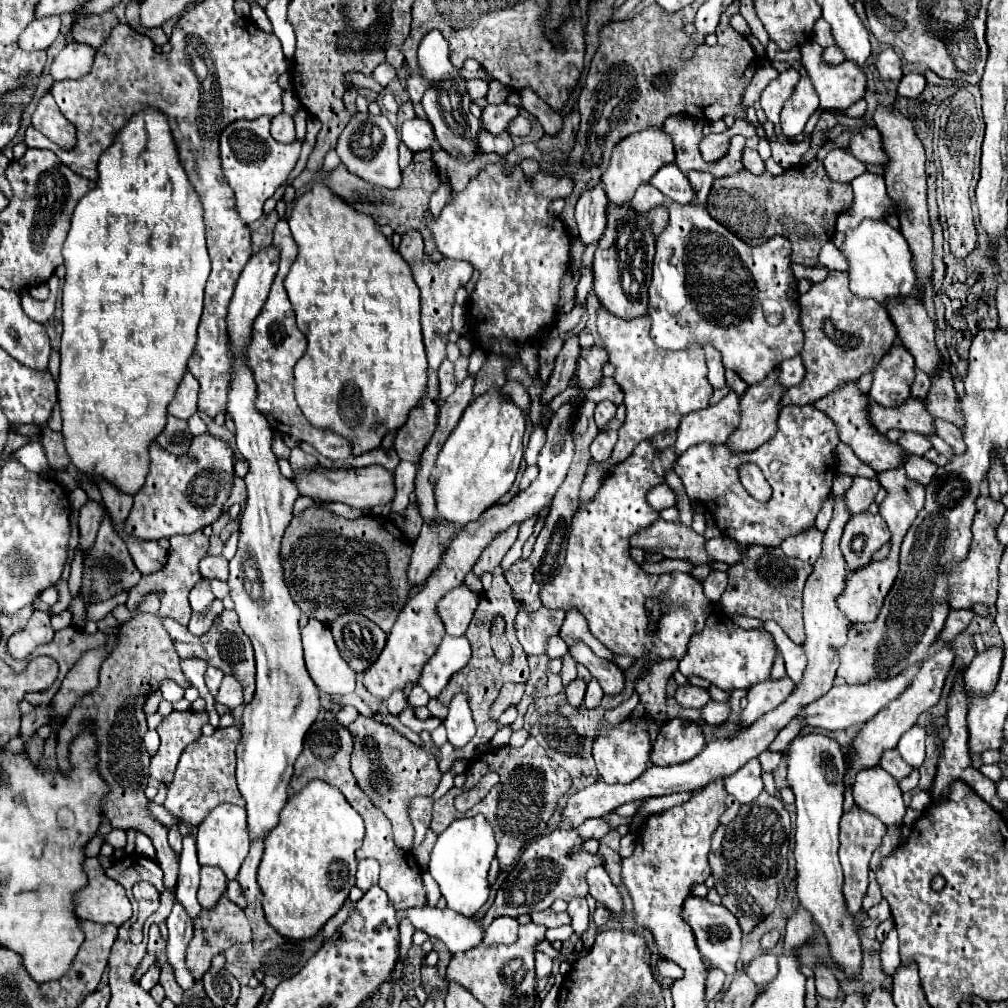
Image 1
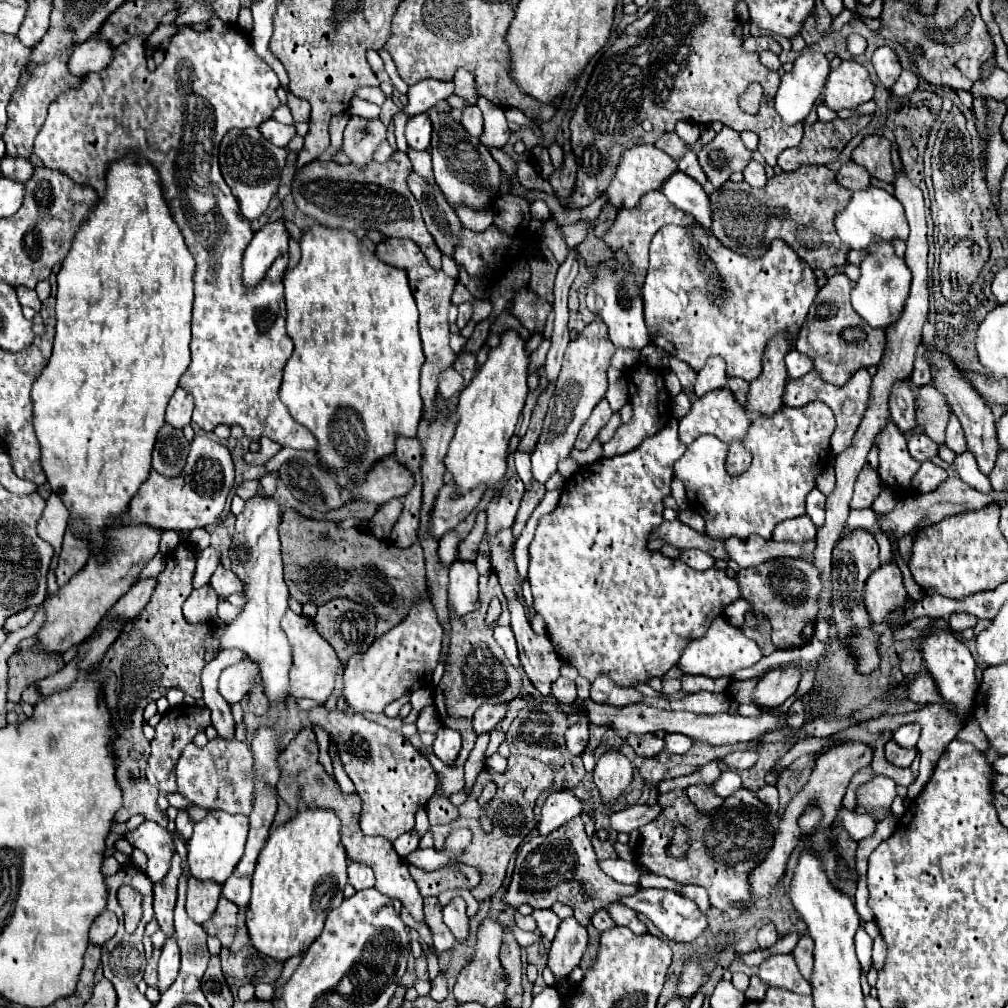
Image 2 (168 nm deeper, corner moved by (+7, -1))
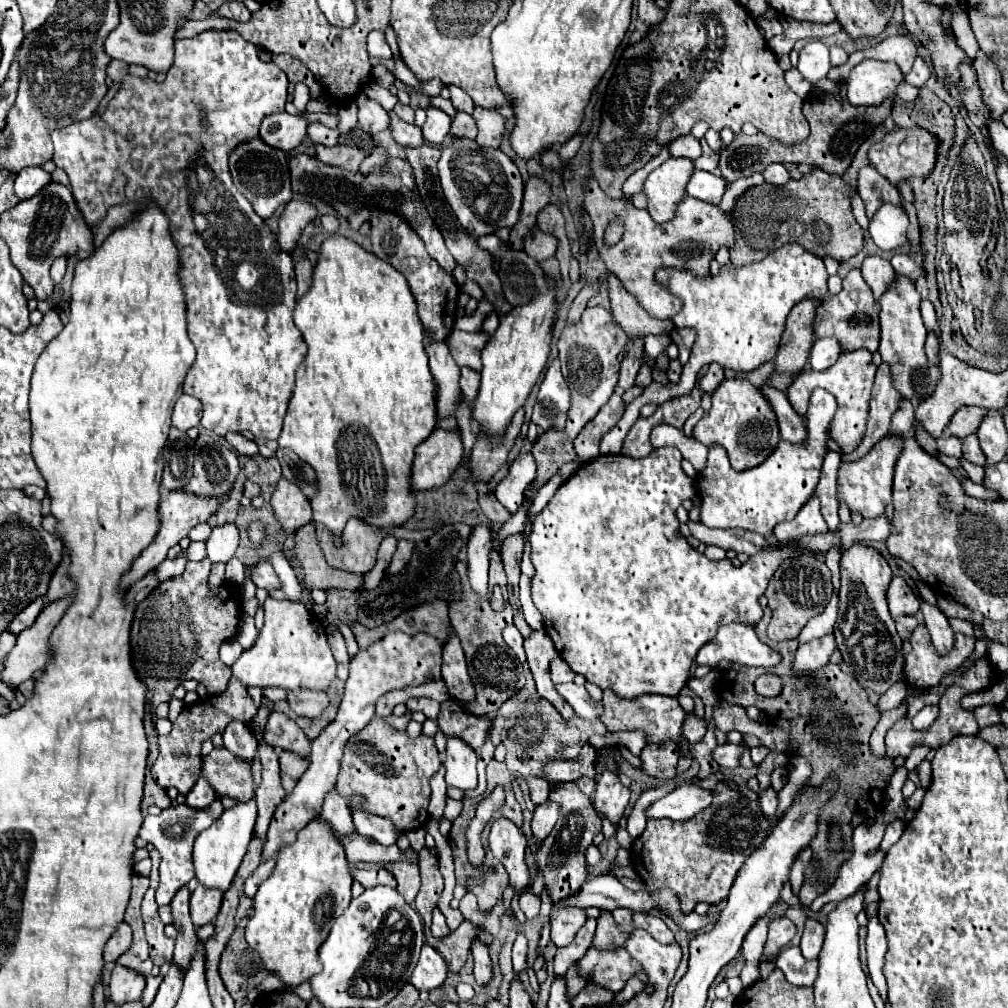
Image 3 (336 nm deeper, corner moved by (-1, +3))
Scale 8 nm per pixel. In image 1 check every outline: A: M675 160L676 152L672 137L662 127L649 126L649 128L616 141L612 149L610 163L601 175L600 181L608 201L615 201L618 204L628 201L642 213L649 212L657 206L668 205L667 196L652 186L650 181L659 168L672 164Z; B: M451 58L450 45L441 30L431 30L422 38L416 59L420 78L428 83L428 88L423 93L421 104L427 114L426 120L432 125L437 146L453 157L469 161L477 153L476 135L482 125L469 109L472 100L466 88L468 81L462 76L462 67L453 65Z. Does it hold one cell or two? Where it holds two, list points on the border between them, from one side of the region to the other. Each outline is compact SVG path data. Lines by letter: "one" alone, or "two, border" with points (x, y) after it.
A: two, border (649, 183), (642, 184), (635, 191), (630, 201)
B: one

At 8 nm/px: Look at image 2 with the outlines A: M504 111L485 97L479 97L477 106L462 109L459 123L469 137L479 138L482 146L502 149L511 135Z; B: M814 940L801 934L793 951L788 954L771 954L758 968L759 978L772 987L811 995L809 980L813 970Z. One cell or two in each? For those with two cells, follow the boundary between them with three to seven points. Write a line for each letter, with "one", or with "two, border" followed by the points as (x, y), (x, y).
A: two, border (477, 106), (482, 119), (482, 129), (479, 138)
B: two, border (791, 953), (795, 965), (808, 980)

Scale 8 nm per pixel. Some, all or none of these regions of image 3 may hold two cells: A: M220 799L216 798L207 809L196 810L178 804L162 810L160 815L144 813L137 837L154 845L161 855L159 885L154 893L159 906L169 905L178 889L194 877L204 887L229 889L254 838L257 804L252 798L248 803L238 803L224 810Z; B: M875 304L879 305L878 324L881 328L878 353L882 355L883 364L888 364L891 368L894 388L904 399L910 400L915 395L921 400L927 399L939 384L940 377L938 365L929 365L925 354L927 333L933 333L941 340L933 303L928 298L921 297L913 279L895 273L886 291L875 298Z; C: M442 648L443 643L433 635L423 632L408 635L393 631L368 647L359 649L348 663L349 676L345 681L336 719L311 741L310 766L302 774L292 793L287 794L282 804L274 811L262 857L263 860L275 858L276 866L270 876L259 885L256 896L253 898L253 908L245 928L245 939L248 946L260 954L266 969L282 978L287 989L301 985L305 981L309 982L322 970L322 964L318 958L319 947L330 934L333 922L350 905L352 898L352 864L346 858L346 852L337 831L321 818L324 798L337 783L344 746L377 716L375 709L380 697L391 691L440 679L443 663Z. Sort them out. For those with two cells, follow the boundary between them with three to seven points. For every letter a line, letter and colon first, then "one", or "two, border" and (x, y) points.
A: two, border (225, 810), (194, 839), (192, 846), (192, 868), (195, 876)
B: two, border (922, 298), (919, 304), (919, 311), (927, 332)
C: two, border (320, 818), (310, 820), (292, 842), (282, 844), (275, 852), (275, 857)

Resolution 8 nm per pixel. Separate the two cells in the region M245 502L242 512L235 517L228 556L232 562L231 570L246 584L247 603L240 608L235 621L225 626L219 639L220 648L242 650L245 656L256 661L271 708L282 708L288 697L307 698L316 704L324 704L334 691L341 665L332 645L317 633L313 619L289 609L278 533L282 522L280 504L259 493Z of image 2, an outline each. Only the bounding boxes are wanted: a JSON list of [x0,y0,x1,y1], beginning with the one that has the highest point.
[[219,493,292,708],[280,609,341,704]]

